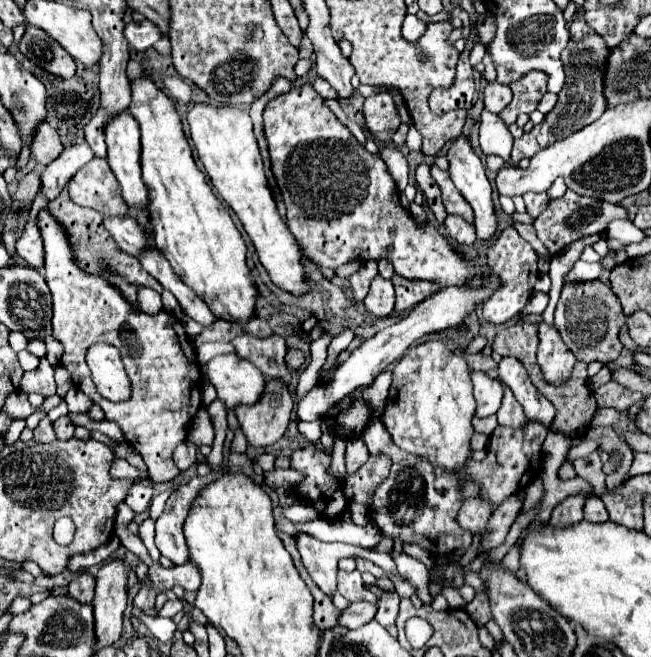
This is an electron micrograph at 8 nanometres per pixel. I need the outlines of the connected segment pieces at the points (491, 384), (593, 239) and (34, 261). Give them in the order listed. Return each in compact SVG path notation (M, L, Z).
M472 372L474 398L476 398L476 416L486 418L496 414L502 400L502 386L498 380L490 378L486 372Z
M596 234L596 236L584 236L582 240L574 240L570 244L570 248L564 248L564 252L556 254L552 260L550 260L550 280L552 280L552 288L550 288L550 304L548 308L540 314L542 316L542 322L546 324L552 324L552 316L554 316L554 308L556 308L556 302L558 302L558 296L560 296L560 290L564 286L564 276L574 268L574 264L578 262L580 254L584 252L586 246L594 246L602 236Z
M28 222L22 236L16 242L16 252L20 258L32 266L32 268L42 268L44 266L44 250L42 250L42 236L40 230L36 228L34 222Z

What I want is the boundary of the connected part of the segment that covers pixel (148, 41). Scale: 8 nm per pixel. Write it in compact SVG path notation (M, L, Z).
M142 20L142 22L128 22L124 28L124 36L134 50L144 52L162 38L162 32L150 20Z

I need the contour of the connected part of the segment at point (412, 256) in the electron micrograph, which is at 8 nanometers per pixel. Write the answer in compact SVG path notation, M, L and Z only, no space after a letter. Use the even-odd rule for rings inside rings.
M294 84L290 92L276 96L264 108L264 132L268 138L268 150L272 160L272 172L278 180L278 188L282 192L286 204L286 224L294 238L300 244L300 250L306 258L316 264L336 270L342 264L352 260L374 260L374 258L390 258L394 256L396 274L408 280L432 280L442 286L460 286L468 278L472 278L474 268L468 260L460 258L450 242L430 224L426 228L418 228L412 216L402 208L400 193L392 178L388 176L388 168L378 154L370 154L366 148L358 144L354 134L342 124L326 102L312 90L310 84ZM392 246L388 254L386 248Z

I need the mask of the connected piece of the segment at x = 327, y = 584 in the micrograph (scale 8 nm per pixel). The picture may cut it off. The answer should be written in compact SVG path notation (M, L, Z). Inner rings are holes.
M298 532L298 534L294 536L294 540L296 540L298 552L300 552L300 556L302 556L304 568L308 570L308 574L312 576L312 580L316 582L316 586L318 586L322 592L326 592L326 594L332 594L332 592L336 590L338 560L340 560L340 558L361 557L377 564L381 568L384 568L386 574L392 574L390 578L392 578L392 582L394 582L394 586L396 586L396 594L398 594L400 598L410 598L410 596L412 596L412 586L406 584L406 580L402 580L402 578L398 576L392 556L386 554L386 552L382 552L382 550L356 548L356 546L350 546L350 544L340 544L340 542L334 542L334 544L330 544L330 542L320 542L320 540L316 540L314 536L308 536L308 534L304 534L304 532Z

